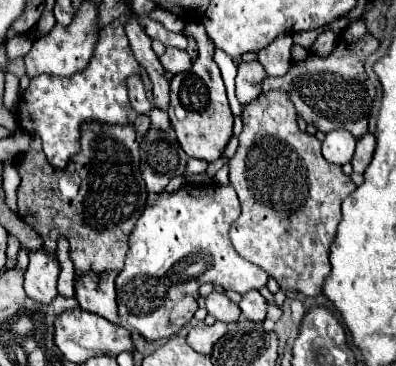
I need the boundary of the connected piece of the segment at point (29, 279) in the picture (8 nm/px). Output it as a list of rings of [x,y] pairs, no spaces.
[[[44,247],[38,251],[30,251],[28,257],[30,263],[24,273],[24,289],[32,299],[40,303],[50,303],[58,295],[56,291],[60,271],[58,261]]]

